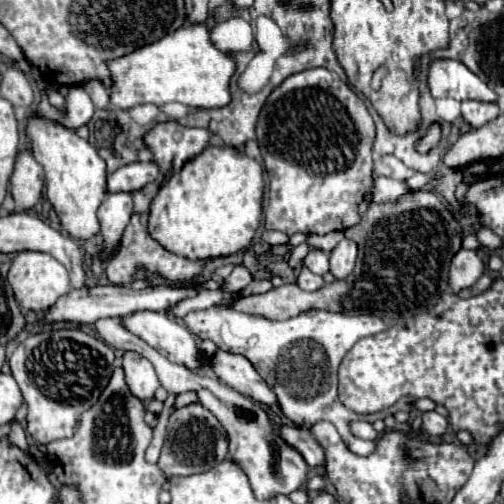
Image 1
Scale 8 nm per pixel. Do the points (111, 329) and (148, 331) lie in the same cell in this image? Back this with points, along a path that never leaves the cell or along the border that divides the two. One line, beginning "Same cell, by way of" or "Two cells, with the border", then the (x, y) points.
Two cells, with the border (122, 318), (121, 324), (130, 333), (140, 337), (142, 341), (145, 341), (156, 351), (159, 351), (172, 363), (185, 365), (191, 370)

